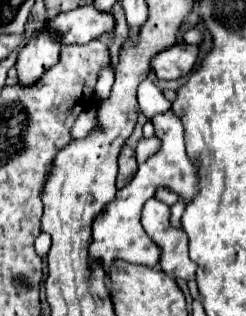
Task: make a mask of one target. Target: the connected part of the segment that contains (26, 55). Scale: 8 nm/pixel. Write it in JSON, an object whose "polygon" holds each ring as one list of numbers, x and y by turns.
{"polygon":[[38,34,18,52,16,70,18,86,28,88,40,80,40,76,60,60,60,44,50,38,50,34]]}

